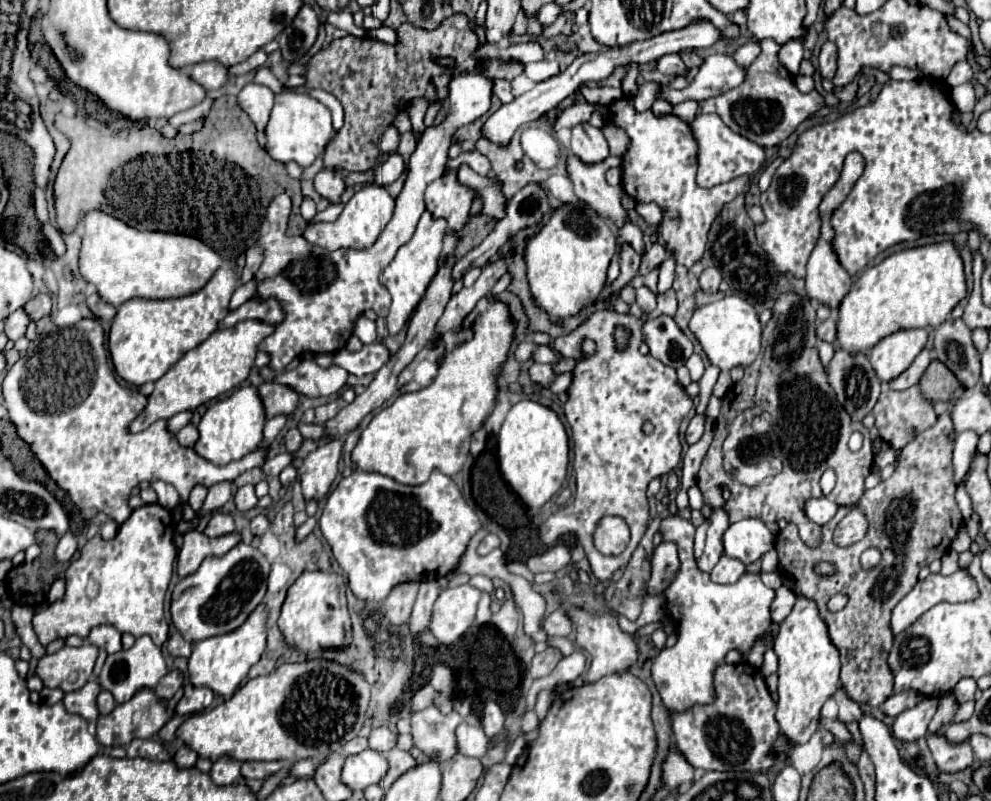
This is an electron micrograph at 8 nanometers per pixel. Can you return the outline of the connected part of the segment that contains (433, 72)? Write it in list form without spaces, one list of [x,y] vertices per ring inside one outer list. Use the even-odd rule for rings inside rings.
[[[453,14],[445,18],[445,22],[441,22],[441,26],[431,32],[417,30],[409,26],[409,22],[401,24],[395,32],[395,44],[357,36],[337,38],[307,62],[307,70],[303,74],[305,86],[331,92],[345,110],[343,128],[329,140],[323,150],[323,162],[327,168],[353,172],[371,170],[377,164],[377,156],[381,154],[379,140],[383,132],[393,124],[395,116],[407,110],[411,100],[417,96],[423,96],[429,102],[445,100],[453,76],[479,70],[481,76],[513,80],[525,70],[525,64],[519,60],[477,60],[473,54],[479,48],[479,38],[469,26],[469,18],[465,14]],[[437,58],[453,58],[455,66],[443,68],[437,64]]]

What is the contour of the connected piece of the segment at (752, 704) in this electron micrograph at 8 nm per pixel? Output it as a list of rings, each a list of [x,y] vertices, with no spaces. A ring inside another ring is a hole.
[[[747,662],[721,664],[715,670],[713,686],[715,686],[715,700],[711,704],[695,704],[685,712],[669,712],[673,740],[675,740],[679,754],[683,754],[685,760],[693,768],[701,768],[701,770],[717,770],[717,772],[769,770],[775,764],[773,758],[769,756],[769,750],[771,750],[773,742],[777,740],[779,726],[775,720],[775,702],[771,700],[763,674],[759,672],[759,668],[755,668]]]

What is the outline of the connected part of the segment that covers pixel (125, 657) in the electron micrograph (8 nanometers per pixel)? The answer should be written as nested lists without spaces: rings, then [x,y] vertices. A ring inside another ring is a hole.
[[[141,636],[135,640],[135,644],[129,650],[121,650],[117,654],[107,656],[103,670],[99,674],[99,686],[109,690],[117,704],[123,704],[131,700],[133,694],[139,692],[141,688],[155,688],[165,674],[167,674],[167,666],[161,656],[161,650],[153,644],[149,636]]]

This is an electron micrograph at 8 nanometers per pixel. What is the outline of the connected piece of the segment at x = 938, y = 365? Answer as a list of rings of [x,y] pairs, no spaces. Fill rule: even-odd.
[[[933,360],[929,364],[919,380],[919,388],[931,402],[953,402],[953,398],[961,398],[965,394],[965,388],[957,376],[939,360]]]

